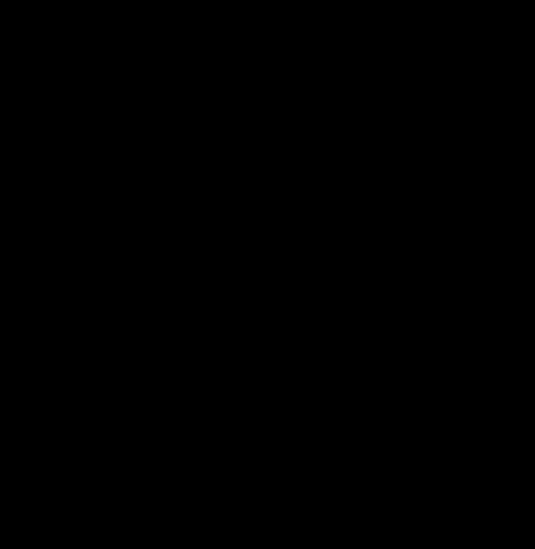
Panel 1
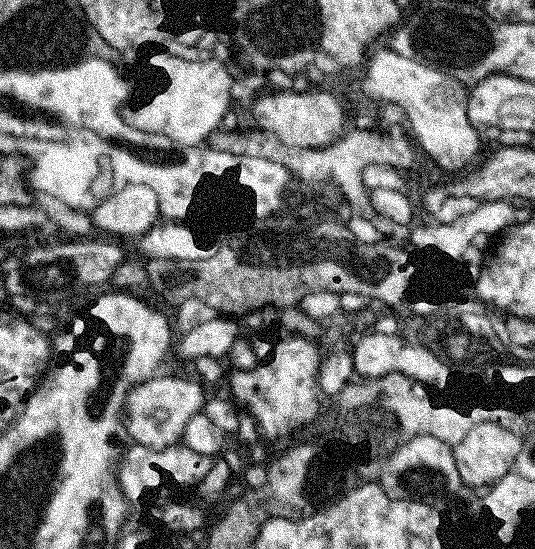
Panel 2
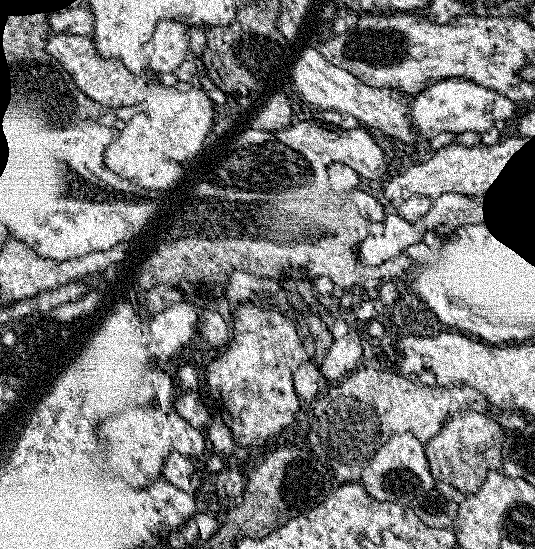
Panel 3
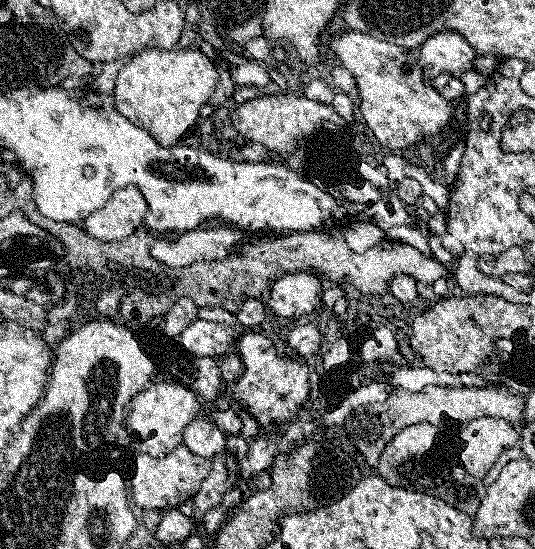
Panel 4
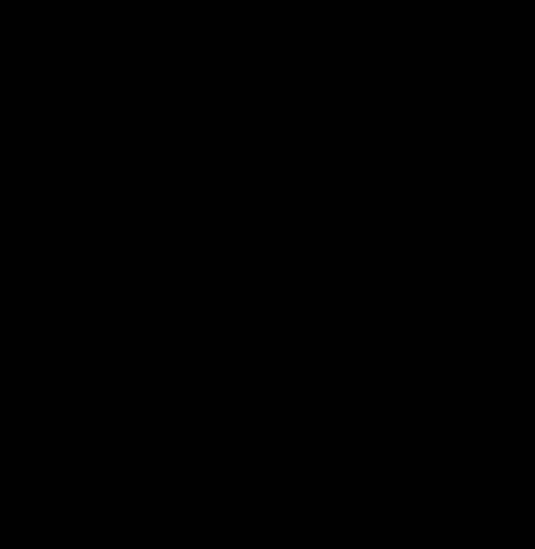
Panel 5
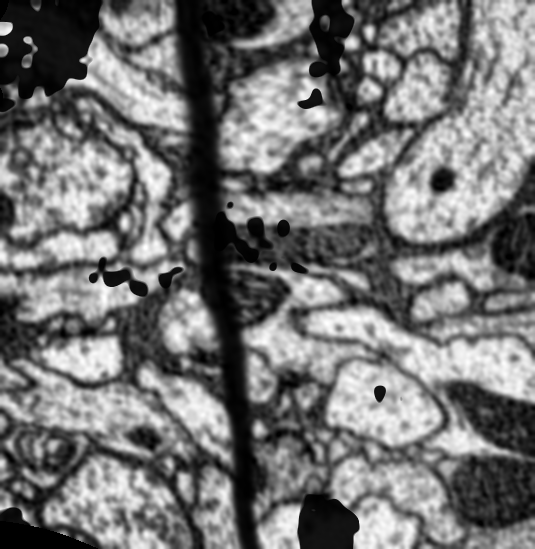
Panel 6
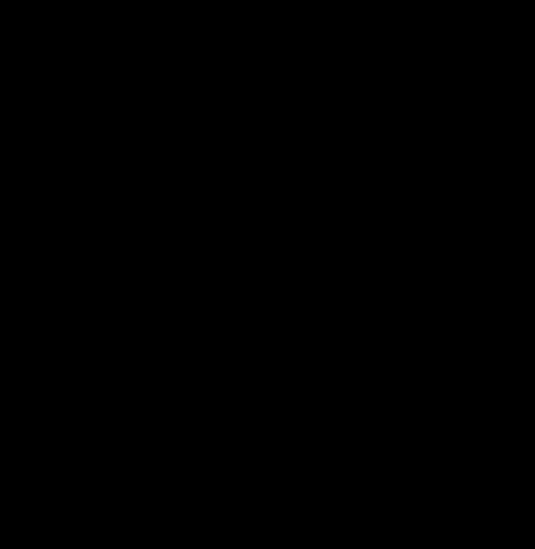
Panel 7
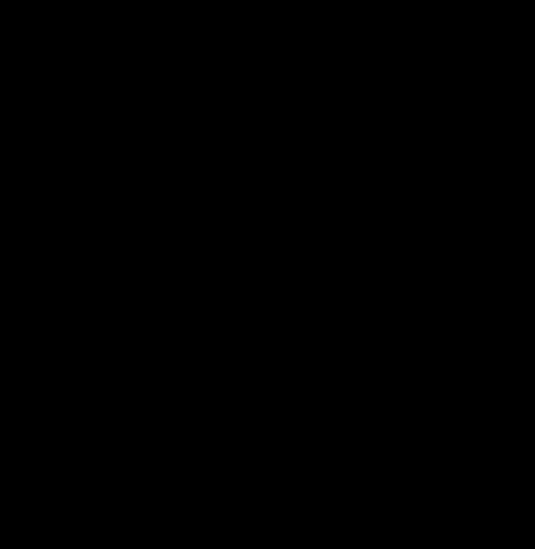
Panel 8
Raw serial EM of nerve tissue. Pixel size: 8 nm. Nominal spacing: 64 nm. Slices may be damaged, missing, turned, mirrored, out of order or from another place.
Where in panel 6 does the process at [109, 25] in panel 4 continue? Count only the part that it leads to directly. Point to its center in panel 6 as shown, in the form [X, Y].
[415, 489]

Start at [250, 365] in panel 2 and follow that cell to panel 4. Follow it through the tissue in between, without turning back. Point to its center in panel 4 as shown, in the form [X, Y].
[231, 368]

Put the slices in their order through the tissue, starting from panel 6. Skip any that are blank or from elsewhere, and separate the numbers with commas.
6, 3, 2, 4

